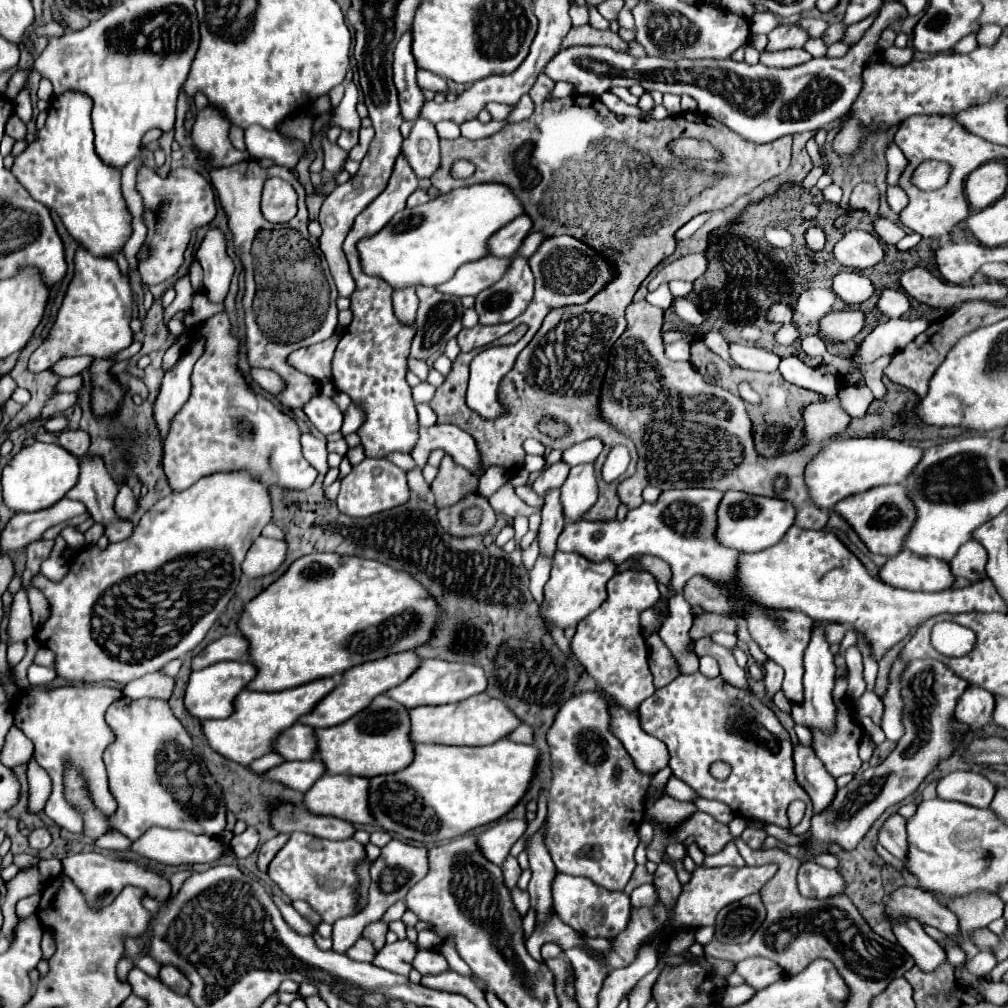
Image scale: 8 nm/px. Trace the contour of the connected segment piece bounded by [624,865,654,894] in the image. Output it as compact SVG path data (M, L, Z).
M637 865L632 878L630 878L630 882L628 882L628 886L624 888L624 892L630 894L634 888L638 888L642 884L650 884L650 882L654 882L654 874L650 874L645 865Z

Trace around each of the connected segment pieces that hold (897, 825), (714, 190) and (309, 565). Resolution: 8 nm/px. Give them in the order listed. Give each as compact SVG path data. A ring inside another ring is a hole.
M894 814L886 820L878 834L880 844L896 858L908 858L908 834L906 834L906 820L900 814Z
M536 82L530 90L534 114L518 124L508 124L490 138L466 140L460 136L456 140L440 140L442 162L430 180L442 194L482 182L500 182L508 186L520 200L524 214L532 218L534 232L548 236L572 234L574 238L582 238L582 242L620 266L620 278L590 302L582 306L556 308L544 318L540 330L520 352L514 368L506 374L500 386L500 398L510 410L504 418L484 420L466 406L464 394L468 386L468 366L478 350L456 358L450 374L444 378L444 384L436 388L430 408L438 414L438 422L456 424L476 438L476 446L480 448L482 462L486 466L496 464L512 470L520 468L524 462L522 442L526 438L536 438L546 448L562 452L588 438L600 438L604 450L594 462L594 470L600 476L602 462L610 448L616 444L628 446L632 456L630 468L610 484L598 478L598 502L584 516L586 520L608 520L616 516L616 508L620 504L616 486L622 478L634 474L638 460L632 440L600 416L600 390L608 368L608 354L626 330L624 310L654 266L674 252L674 234L690 218L702 212L726 208L736 198L750 194L758 184L788 170L792 136L784 136L768 144L754 144L700 112L686 112L650 122L634 116L618 120L598 98L592 96L574 94L562 100L546 100L550 88L550 82ZM678 136L708 140L724 154L722 162L714 164L676 158L668 152L666 144ZM456 160L472 162L476 172L470 178L454 178L450 168ZM542 414L552 414L554 418L568 422L570 436L554 442L540 434L536 424Z
M308 554L290 564L290 568L262 590L248 606L244 606L238 618L238 630L248 640L248 656L256 668L254 680L246 686L248 690L280 692L292 686L310 682L312 678L340 676L348 668L378 660L388 654L414 650L432 634L432 626L438 616L438 606L432 596L418 586L408 574L400 574L390 566L376 560L364 560L356 556L340 554Z

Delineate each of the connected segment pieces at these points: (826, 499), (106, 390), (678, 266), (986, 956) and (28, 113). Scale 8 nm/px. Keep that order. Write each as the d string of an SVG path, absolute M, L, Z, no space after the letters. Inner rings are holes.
M844 438L822 446L822 450L806 464L804 484L808 498L820 510L832 510L846 496L864 492L882 484L898 484L908 476L908 470L920 460L922 450L890 438Z
M78 248L74 264L76 264L74 278L68 286L68 292L66 292L64 304L58 312L58 318L50 330L50 336L30 356L28 370L30 372L48 370L62 356L82 356L82 354L94 356L92 408L94 408L94 414L104 416L106 412L112 412L122 400L124 390L112 380L112 376L110 376L112 362L108 362L106 356L112 356L132 344L130 320L132 320L134 300L132 300L132 292L128 286L128 278L120 274L116 258L96 258L96 256L88 254L88 250Z
M706 250L702 252L694 252L694 254L686 254L674 262L670 262L668 266L664 266L658 276L654 280L650 280L648 290L656 290L662 282L670 282L670 280L684 280L684 282L694 282L696 278L700 278L708 268L708 256Z
M979 950L980 952L969 962L966 963L966 968L971 974L978 977L984 977L997 965L995 955L990 950Z
M24 88L13 101L14 112L20 116L24 123L28 123L33 118L33 108L30 99L30 91Z

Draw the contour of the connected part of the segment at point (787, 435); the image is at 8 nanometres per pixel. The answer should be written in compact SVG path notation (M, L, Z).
M740 370L740 372L732 372L730 378L722 380L720 386L724 386L726 390L730 390L732 394L738 394L738 382L748 380L752 384L752 388L760 394L760 404L748 404L748 416L752 420L752 438L754 438L754 446L756 452L760 456L768 456L774 458L780 454L780 428L782 428L782 454L790 454L796 452L800 448L804 448L806 438L804 438L804 406L812 404L812 402L822 402L824 396L816 394L812 390L800 388L800 386L792 386L788 382L782 380L782 376L778 372L750 372L750 370Z

